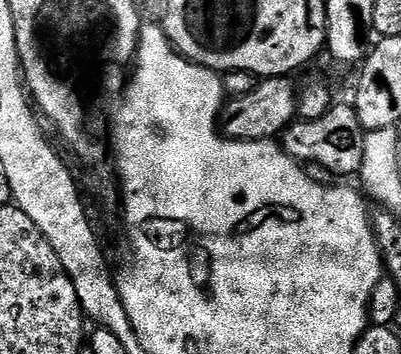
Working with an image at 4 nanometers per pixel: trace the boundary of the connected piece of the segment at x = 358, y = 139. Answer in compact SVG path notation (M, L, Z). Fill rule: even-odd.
M335 103L324 118L291 123L284 133L284 151L299 162L319 163L334 172L335 177L361 173L364 162L364 138L366 132L360 126L358 112L349 103Z

